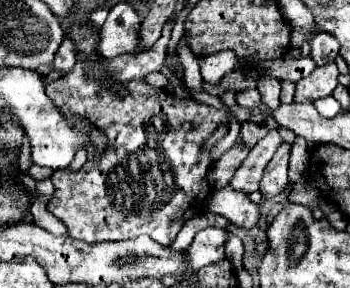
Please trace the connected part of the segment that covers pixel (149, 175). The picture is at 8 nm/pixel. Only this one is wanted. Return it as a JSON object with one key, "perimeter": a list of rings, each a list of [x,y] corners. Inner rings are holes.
{"perimeter":[[[176,18],[164,24],[162,36],[156,40],[154,50],[122,54],[104,62],[102,70],[108,76],[124,80],[119,81],[120,86],[116,90],[106,90],[94,86],[96,82],[86,82],[84,54],[76,56],[78,62],[72,72],[46,86],[46,94],[64,114],[86,116],[110,140],[108,152],[100,160],[88,158],[82,170],[72,174],[62,170],[54,172],[50,178],[54,184],[54,194],[48,202],[48,210],[68,226],[70,238],[104,242],[148,234],[156,242],[170,246],[182,224],[204,210],[204,204],[212,192],[206,180],[210,156],[200,148],[218,124],[228,124],[228,114],[224,110],[216,110],[191,99],[179,99],[171,94],[167,94],[166,98],[169,105],[166,114],[160,96],[146,96],[149,85],[144,81],[144,76],[162,68],[164,50],[168,48],[174,24]]]}

